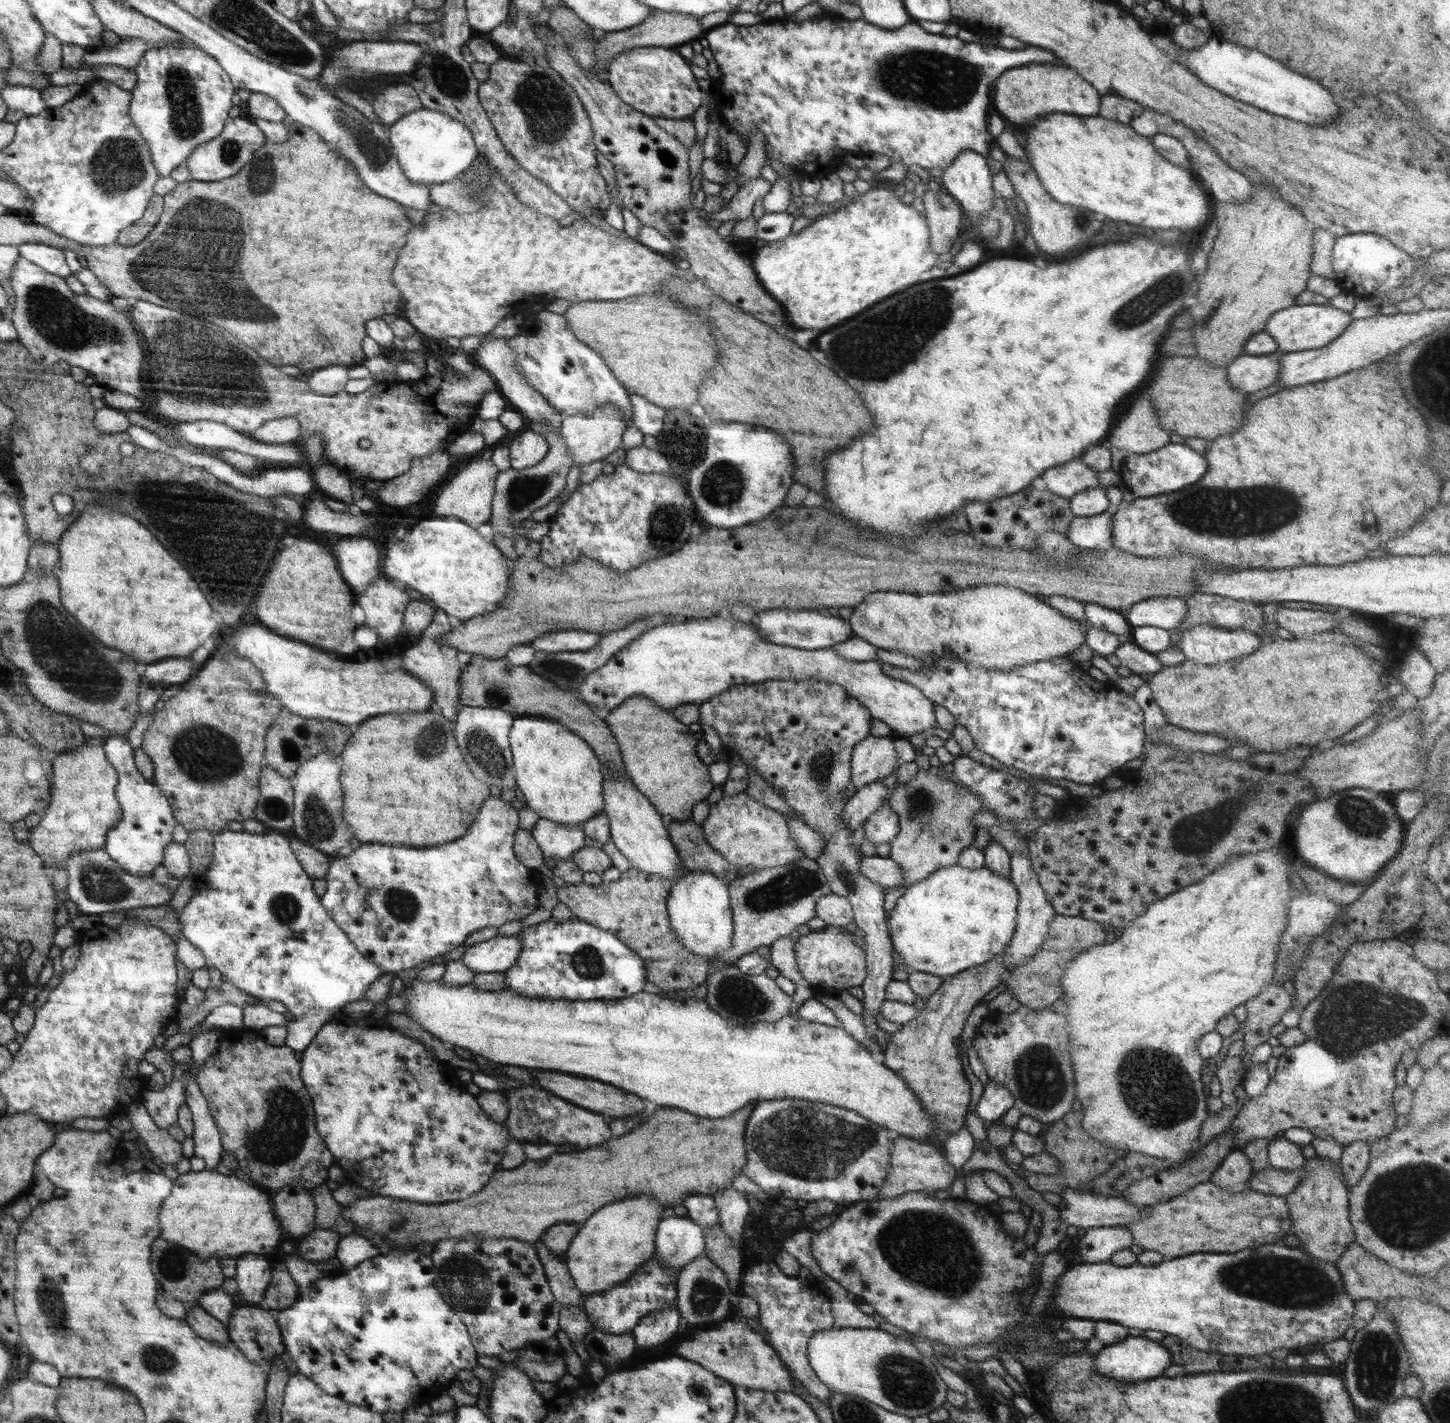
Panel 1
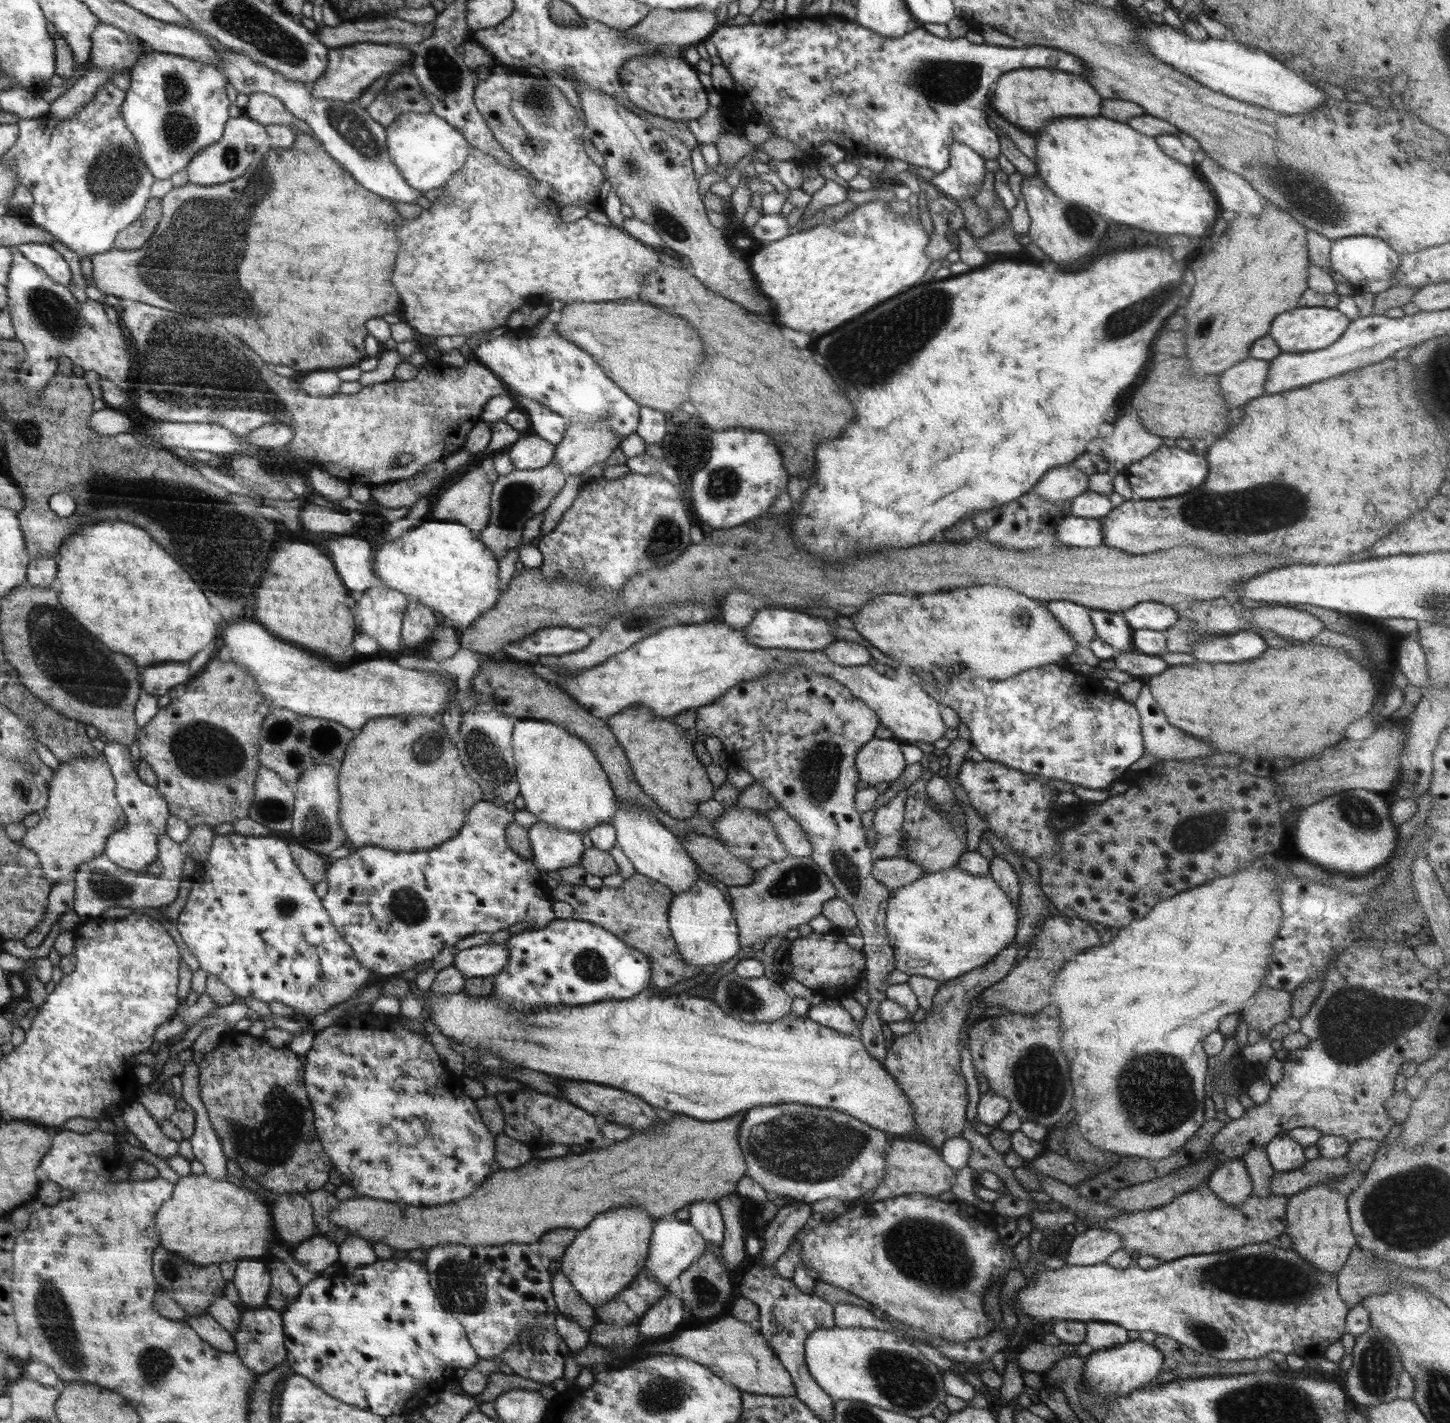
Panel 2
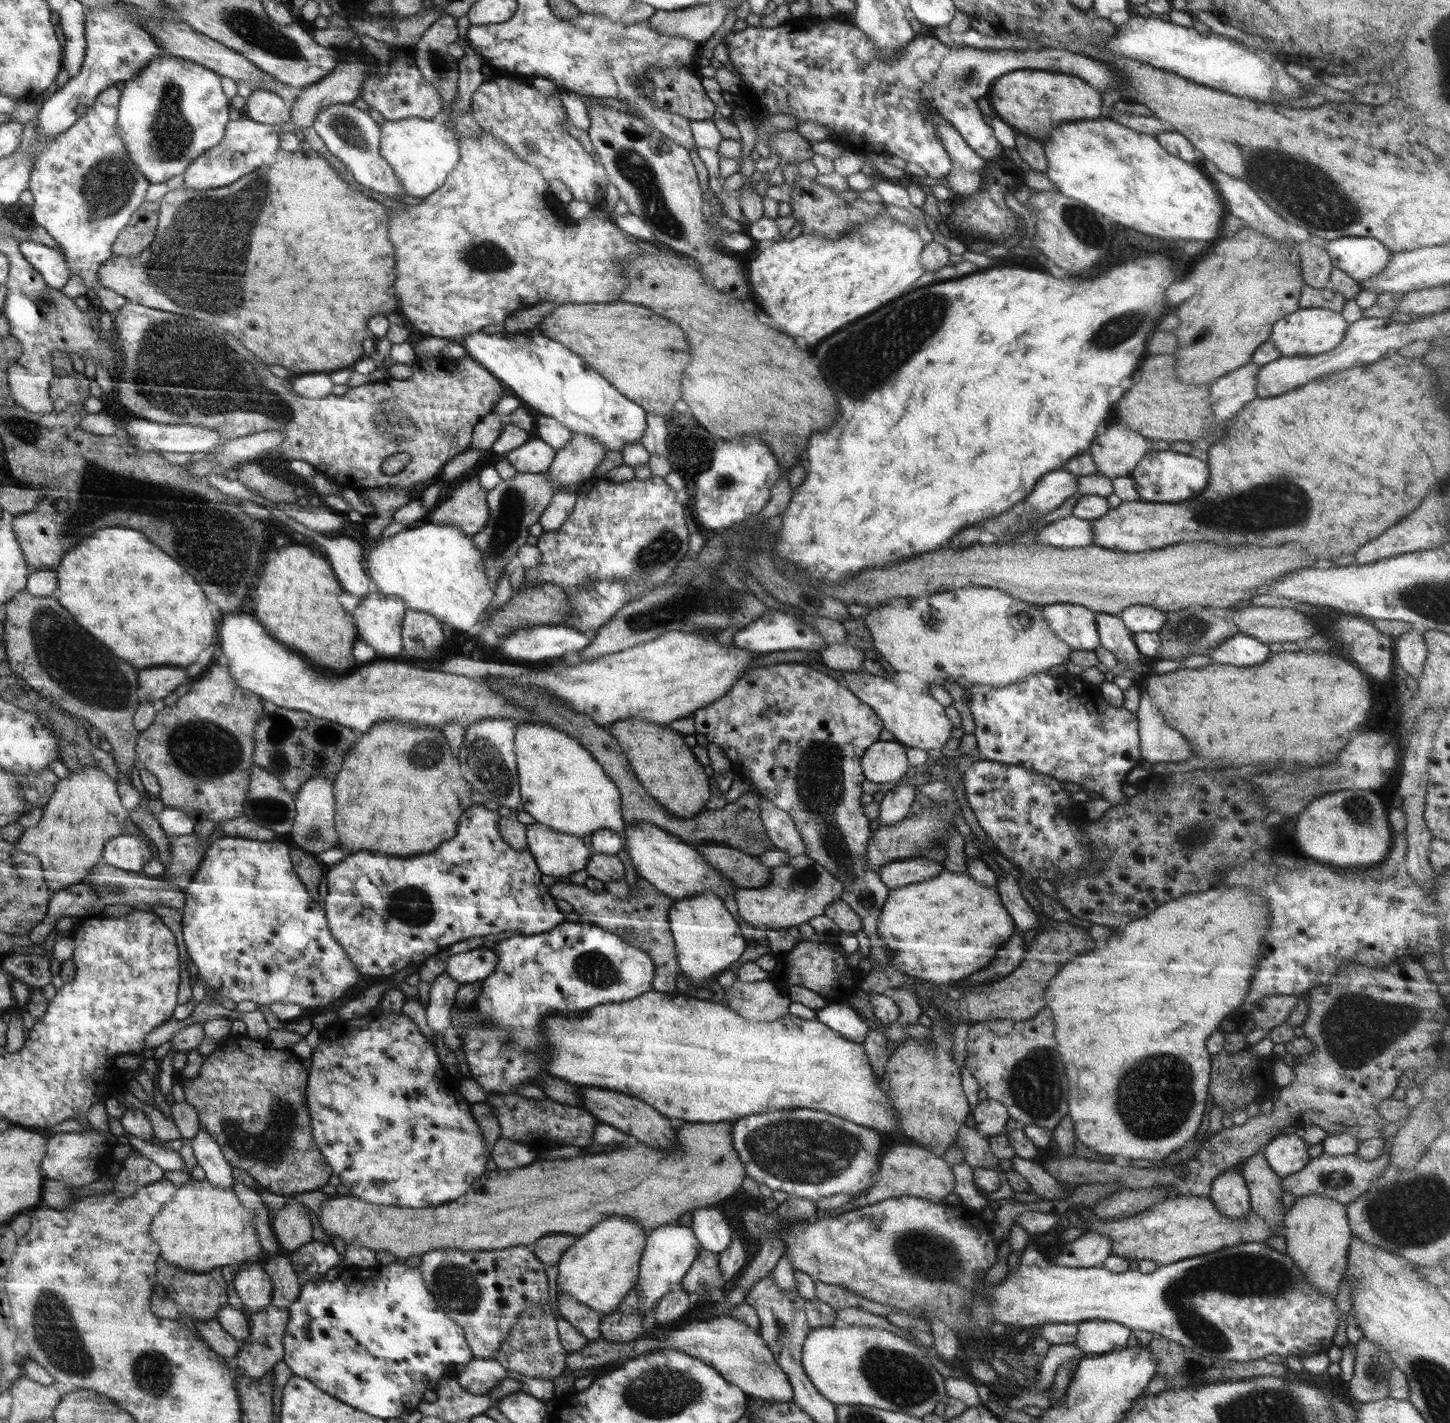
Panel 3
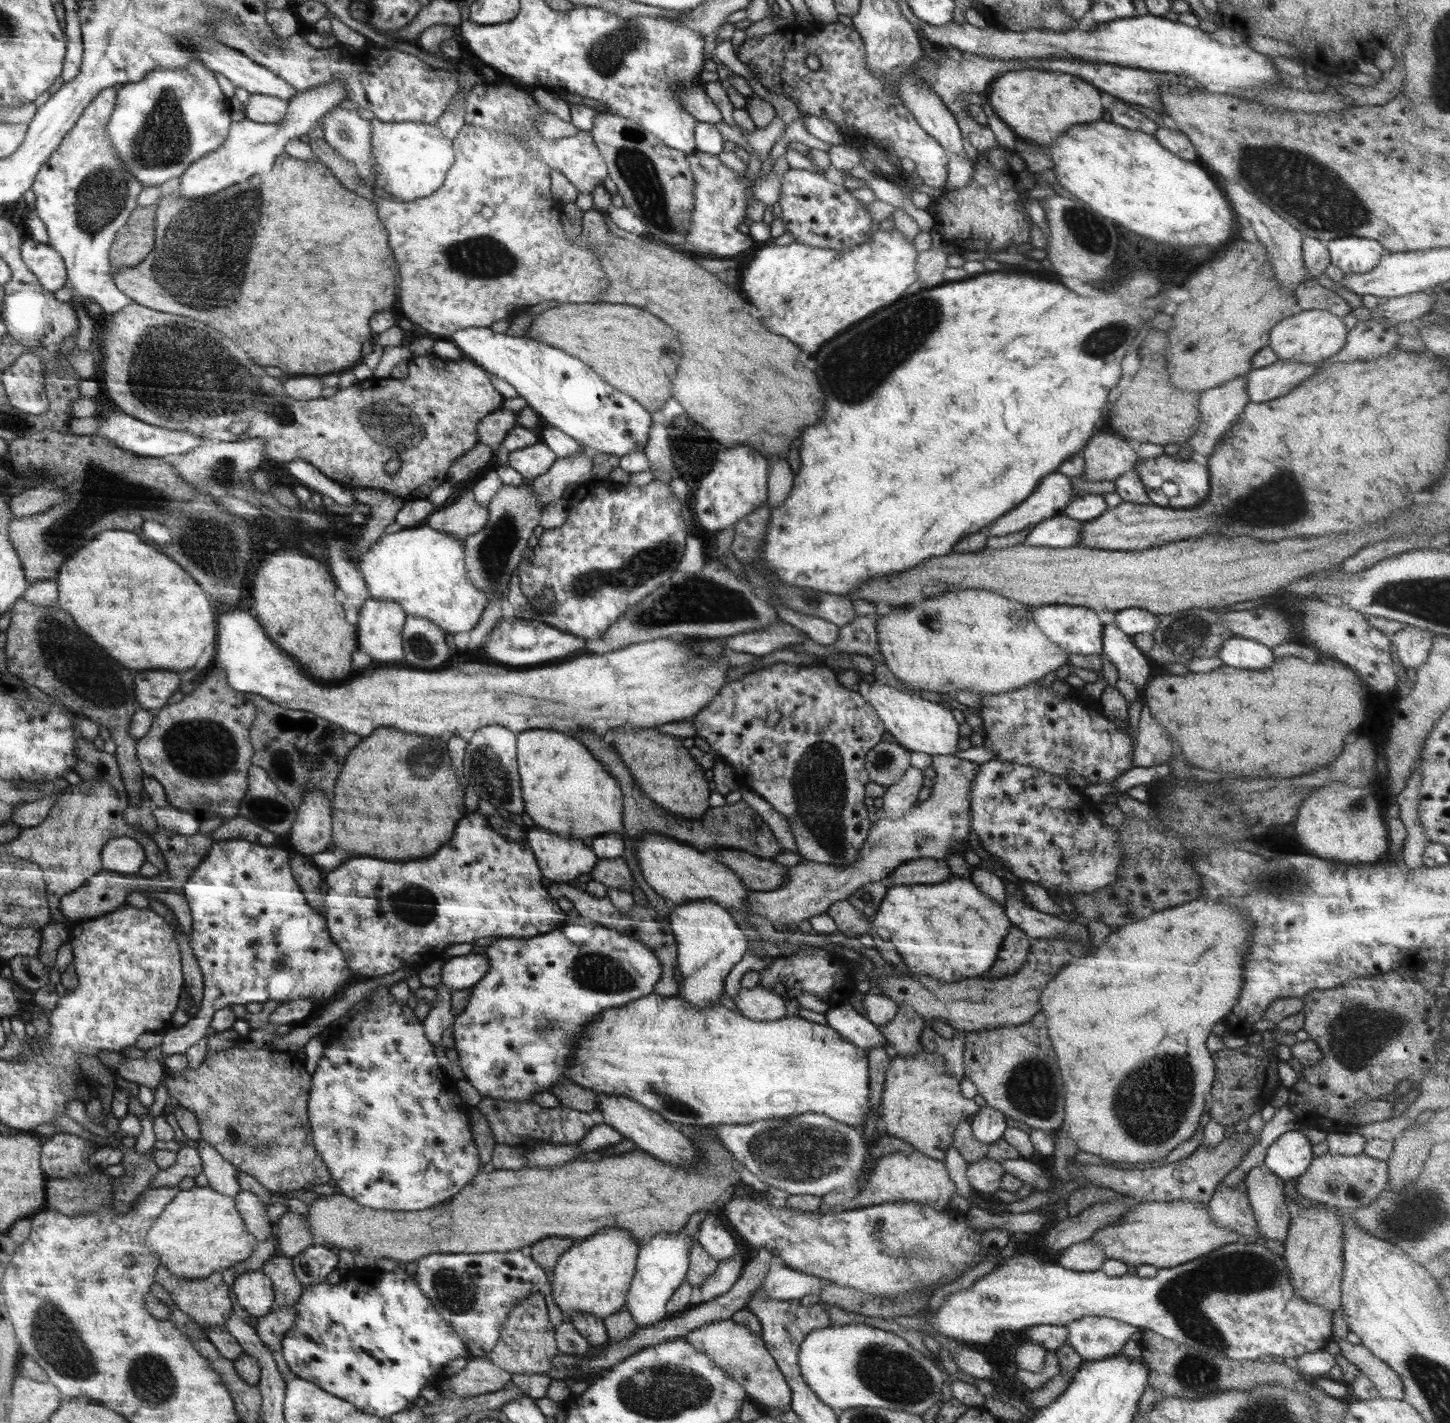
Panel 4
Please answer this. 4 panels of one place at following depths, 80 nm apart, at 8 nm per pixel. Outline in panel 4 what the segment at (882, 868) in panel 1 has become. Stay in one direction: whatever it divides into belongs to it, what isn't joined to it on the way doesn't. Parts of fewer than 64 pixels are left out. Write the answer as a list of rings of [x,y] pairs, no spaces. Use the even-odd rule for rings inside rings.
[[[916,859],[896,867],[888,874],[888,880],[895,886],[914,884],[942,884],[952,878],[946,861],[938,859]]]

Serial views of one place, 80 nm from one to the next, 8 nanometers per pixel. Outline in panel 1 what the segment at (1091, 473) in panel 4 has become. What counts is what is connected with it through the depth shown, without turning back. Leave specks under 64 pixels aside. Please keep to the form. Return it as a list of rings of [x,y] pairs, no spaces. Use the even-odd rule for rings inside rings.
[[[1144,393],[1138,398],[1130,411],[1098,446],[1116,447],[1122,450],[1123,458],[1128,458],[1130,453],[1147,453],[1167,446],[1170,436],[1158,422],[1158,416],[1152,408],[1150,393]]]

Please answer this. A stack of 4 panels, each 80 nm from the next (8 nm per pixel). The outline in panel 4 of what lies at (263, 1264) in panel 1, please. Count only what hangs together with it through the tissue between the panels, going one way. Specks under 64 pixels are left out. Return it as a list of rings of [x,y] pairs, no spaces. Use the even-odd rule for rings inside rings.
[[[248,1271],[241,1274],[233,1282],[234,1296],[238,1302],[254,1316],[268,1315],[274,1306],[274,1293],[272,1282],[266,1273],[260,1271]]]

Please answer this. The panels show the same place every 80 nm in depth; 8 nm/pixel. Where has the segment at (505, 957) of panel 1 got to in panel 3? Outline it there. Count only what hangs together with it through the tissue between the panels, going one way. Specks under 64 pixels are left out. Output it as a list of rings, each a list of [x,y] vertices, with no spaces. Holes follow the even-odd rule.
[[[477,948],[448,958],[446,972],[461,986],[482,981],[493,974],[498,967],[498,958],[488,948]]]

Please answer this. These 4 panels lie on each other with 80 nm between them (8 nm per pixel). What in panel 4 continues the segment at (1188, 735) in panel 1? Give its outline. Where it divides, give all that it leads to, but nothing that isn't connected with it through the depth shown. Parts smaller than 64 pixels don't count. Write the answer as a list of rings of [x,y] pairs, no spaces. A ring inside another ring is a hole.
[[[1144,702],[1133,752],[1133,763],[1136,767],[1161,765],[1174,758],[1172,738],[1154,718],[1152,711]]]

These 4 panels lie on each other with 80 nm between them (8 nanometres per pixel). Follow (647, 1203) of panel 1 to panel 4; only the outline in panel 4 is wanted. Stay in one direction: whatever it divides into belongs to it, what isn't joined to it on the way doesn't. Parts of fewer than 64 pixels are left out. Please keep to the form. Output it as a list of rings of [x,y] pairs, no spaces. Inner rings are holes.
[[[604,1227],[588,1239],[573,1241],[573,1245],[557,1260],[552,1280],[552,1296],[562,1310],[564,1321],[570,1321],[578,1313],[593,1314],[596,1318],[605,1319],[625,1306],[625,1298],[632,1286],[633,1276],[637,1270],[637,1255],[640,1245],[633,1236],[622,1227]]]

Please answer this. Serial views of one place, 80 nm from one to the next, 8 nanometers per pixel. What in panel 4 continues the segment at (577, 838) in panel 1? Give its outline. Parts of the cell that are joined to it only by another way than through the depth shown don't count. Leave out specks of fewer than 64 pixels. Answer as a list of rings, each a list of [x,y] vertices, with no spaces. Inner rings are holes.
[[[538,825],[526,828],[525,844],[533,849],[537,863],[542,872],[545,873],[548,882],[568,883],[576,880],[580,874],[588,874],[592,871],[600,858],[597,854],[594,854],[592,847],[584,846],[580,839],[563,837]]]

